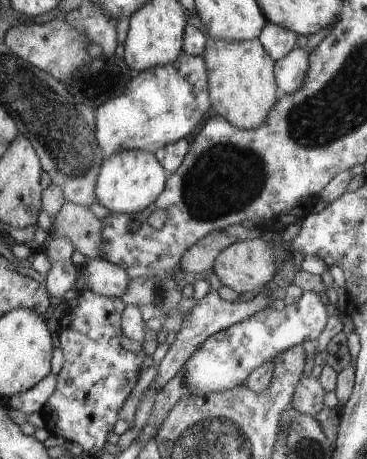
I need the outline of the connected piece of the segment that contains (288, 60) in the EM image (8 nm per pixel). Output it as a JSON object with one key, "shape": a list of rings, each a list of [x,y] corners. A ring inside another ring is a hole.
{"shape":[[[303,48],[291,49],[284,57],[273,63],[273,74],[279,92],[294,91],[307,79],[309,53]]]}

